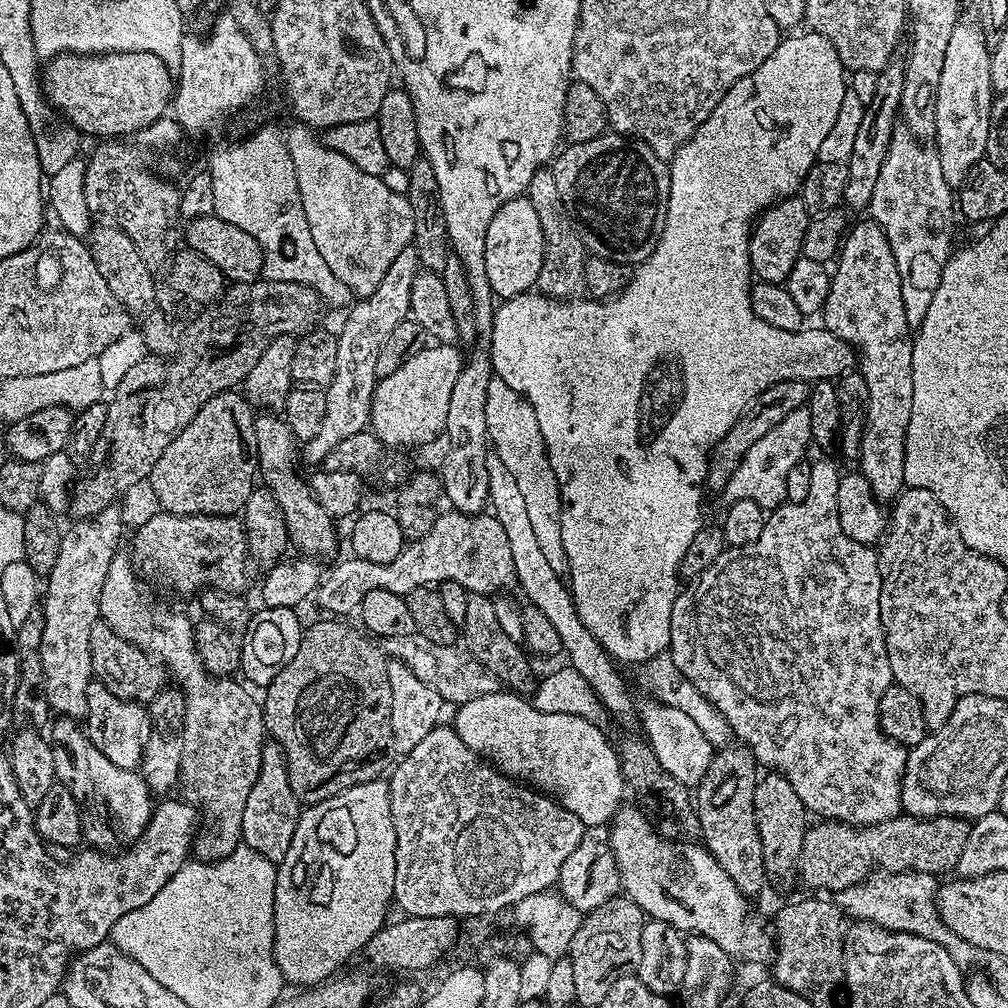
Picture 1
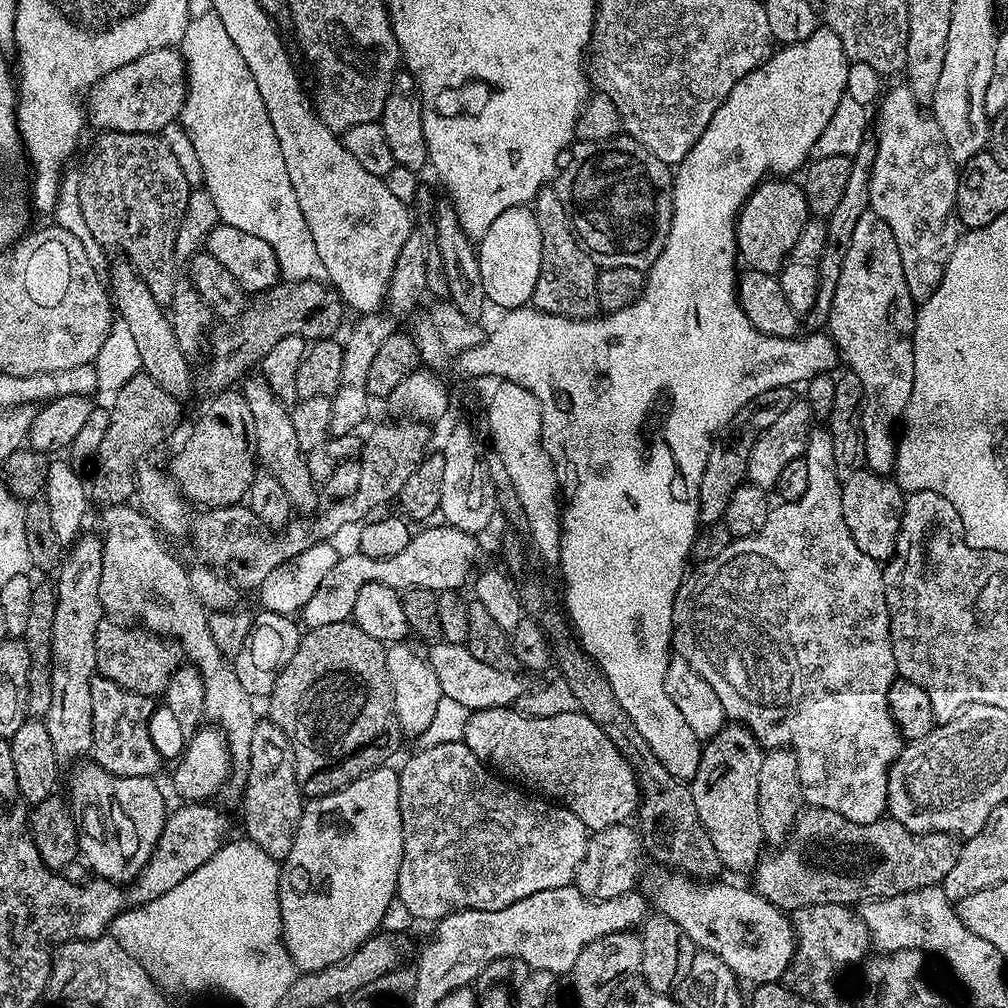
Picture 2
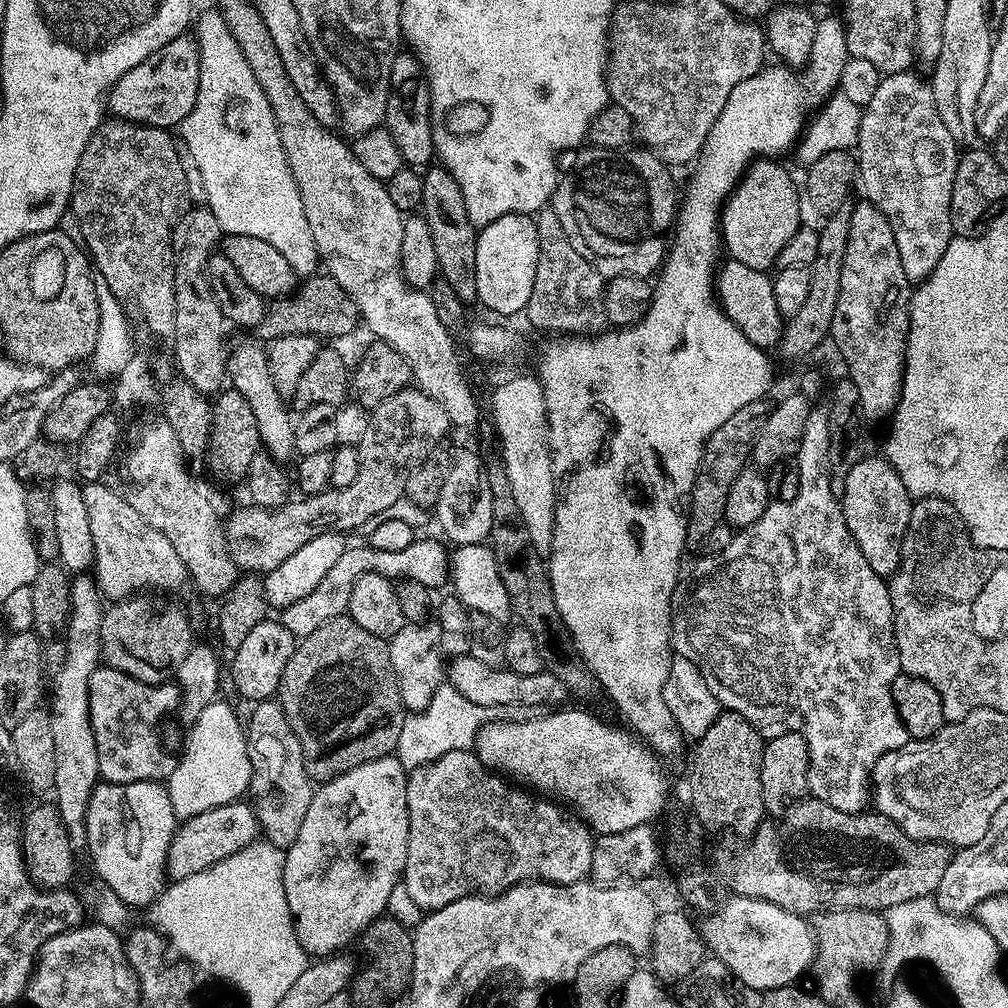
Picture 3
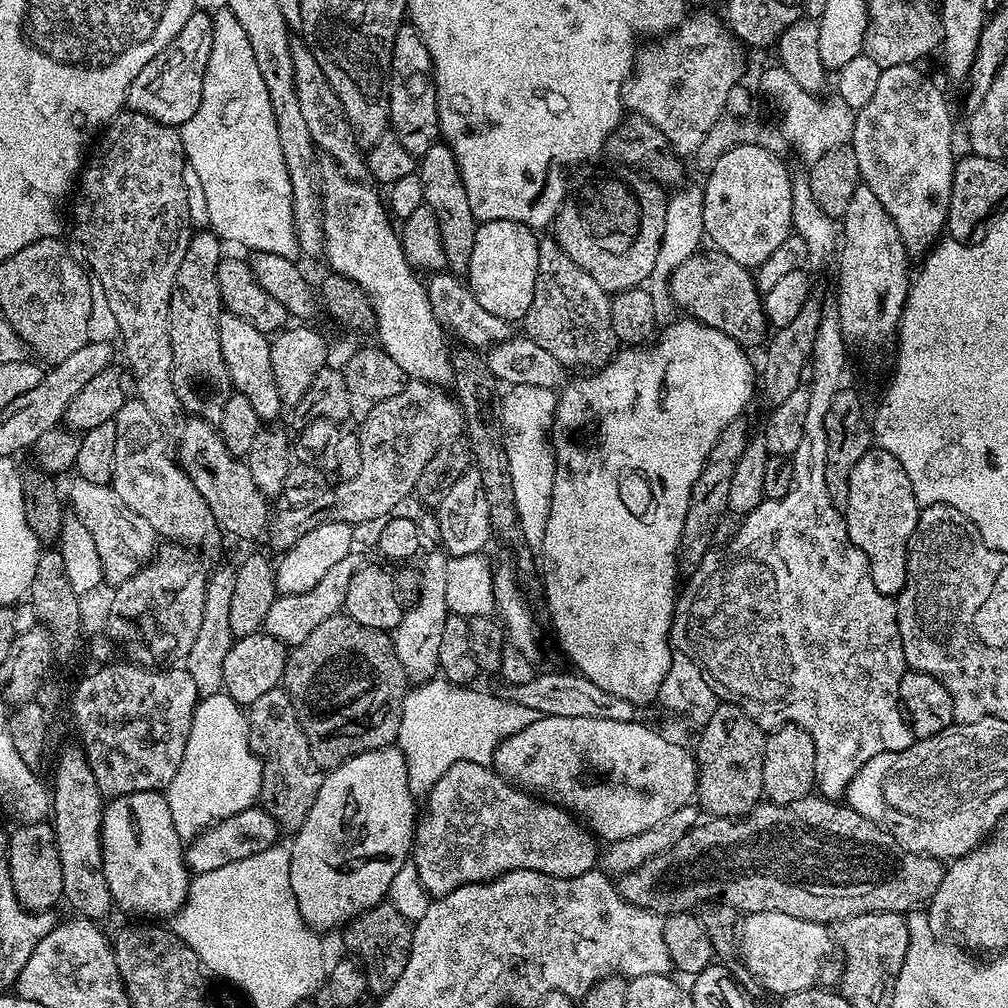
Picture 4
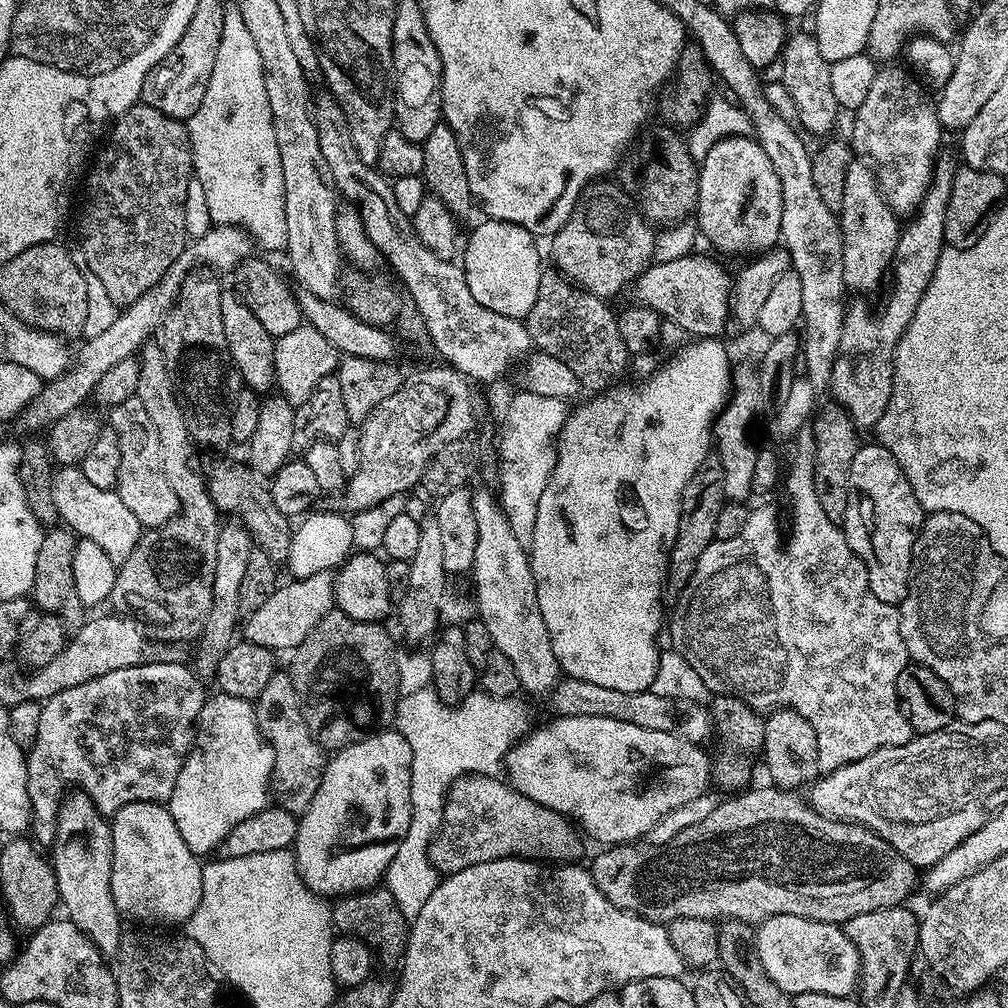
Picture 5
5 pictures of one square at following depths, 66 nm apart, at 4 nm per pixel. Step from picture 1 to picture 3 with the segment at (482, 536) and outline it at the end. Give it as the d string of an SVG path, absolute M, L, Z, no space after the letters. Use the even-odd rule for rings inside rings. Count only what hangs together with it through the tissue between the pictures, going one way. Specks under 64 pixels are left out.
M416 538L413 539L410 546L406 546L406 550L378 550L371 546L363 546L364 548L345 547L338 562L335 562L334 566L327 571L322 582L310 594L306 595L306 598L301 598L298 602L293 602L283 608L278 616L280 623L284 624L286 630L290 630L290 634L297 638L314 634L314 630L318 630L318 626L330 622L330 618L338 618L347 613L350 590L354 586L354 582L358 582L358 578L362 578L364 572L382 574L387 580L393 582L402 580L422 582L422 586L426 586L429 590L437 590L436 588L442 587L443 584L447 585L450 580L450 552L447 547L443 548L445 545L439 539L437 540Z

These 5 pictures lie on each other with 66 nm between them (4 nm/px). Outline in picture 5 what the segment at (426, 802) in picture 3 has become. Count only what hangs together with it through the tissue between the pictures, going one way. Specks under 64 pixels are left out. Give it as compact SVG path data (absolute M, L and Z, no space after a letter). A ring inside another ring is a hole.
M463 776L453 782L448 796L444 799L444 822L428 846L428 857L440 874L466 870L468 866L478 866L480 862L494 862L504 856L531 858L537 862L576 862L581 859L579 835L581 833L574 827L573 821L564 813L550 810L518 794L503 779L496 776Z

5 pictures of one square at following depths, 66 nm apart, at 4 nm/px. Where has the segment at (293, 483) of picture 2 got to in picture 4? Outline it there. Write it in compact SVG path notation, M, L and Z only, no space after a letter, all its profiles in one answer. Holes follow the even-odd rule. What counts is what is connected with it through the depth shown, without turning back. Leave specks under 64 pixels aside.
M225 311L219 322L219 341L222 358L229 370L231 387L242 398L250 398L250 406L254 406L254 414L258 414L261 422L276 422L280 412L285 411L282 398L278 398L278 385L274 382L274 369L270 363L269 333L258 330L258 326L250 326L246 318L238 318L238 314Z

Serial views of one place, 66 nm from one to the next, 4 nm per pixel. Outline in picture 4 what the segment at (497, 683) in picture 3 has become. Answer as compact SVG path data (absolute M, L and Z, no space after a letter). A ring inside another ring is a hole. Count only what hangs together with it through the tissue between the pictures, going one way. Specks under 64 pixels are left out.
M575 670L567 671L541 671L534 678L530 678L530 682L507 685L506 695L509 700L527 706L530 710L538 710L541 716L606 718L606 722L637 722L641 719L641 709L634 702L626 698L618 698L618 694L610 694L610 690L602 690L602 686L594 686L590 678L581 676Z

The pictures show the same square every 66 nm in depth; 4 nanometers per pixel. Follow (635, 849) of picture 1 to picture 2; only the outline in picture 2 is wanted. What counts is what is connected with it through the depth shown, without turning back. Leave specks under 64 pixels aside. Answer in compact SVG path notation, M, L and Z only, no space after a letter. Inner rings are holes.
M666 874L656 884L656 908L661 913L673 919L689 935L693 940L697 949L713 952L718 954L718 958L722 958L722 962L726 962L726 966L730 966L730 970L741 981L752 980L753 985L770 984L779 981L781 977L787 973L788 967L792 965L792 955L796 953L796 933L792 931L792 921L781 909L775 908L767 898L761 896L759 892L753 890L751 887L739 888L736 884L716 884L720 882L701 882L699 879L693 878L687 874Z

